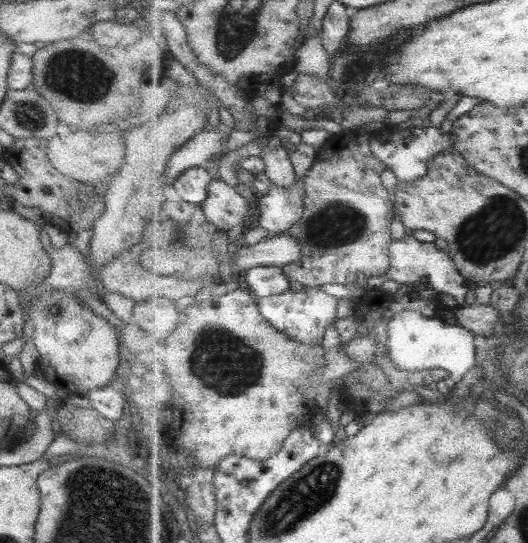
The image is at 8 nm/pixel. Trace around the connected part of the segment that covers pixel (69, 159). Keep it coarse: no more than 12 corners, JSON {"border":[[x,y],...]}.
{"border":[[62,130],[47,140],[50,165],[91,186],[122,166],[120,136]]}

